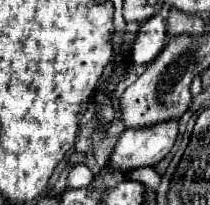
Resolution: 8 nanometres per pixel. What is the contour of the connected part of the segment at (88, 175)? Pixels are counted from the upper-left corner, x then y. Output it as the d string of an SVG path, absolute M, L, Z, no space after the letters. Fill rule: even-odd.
M78 162L70 168L68 178L66 178L66 188L84 188L92 182L92 172L84 162Z

